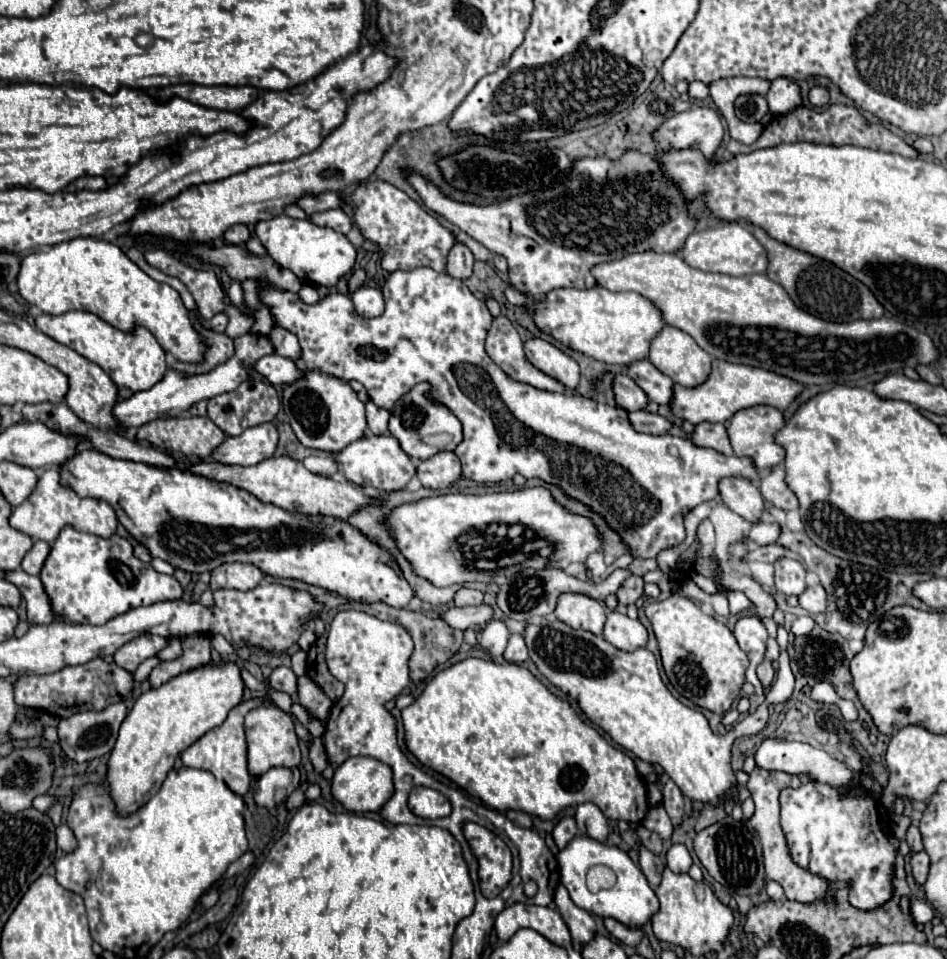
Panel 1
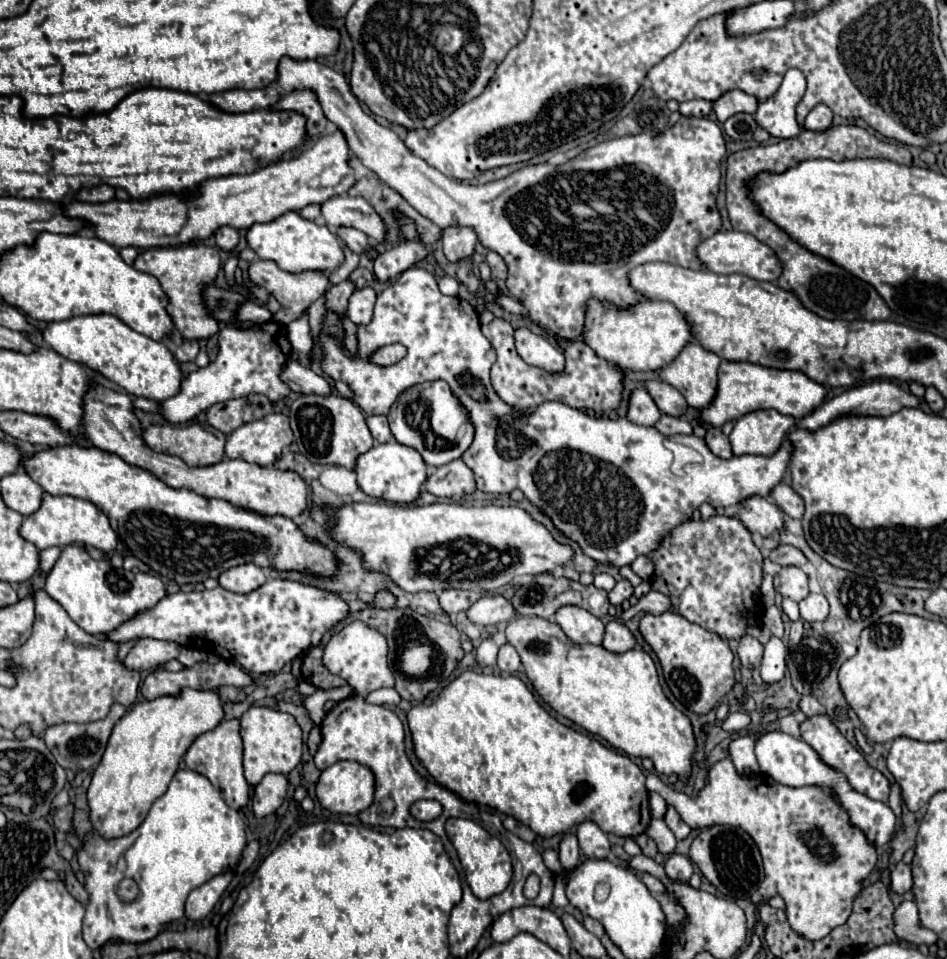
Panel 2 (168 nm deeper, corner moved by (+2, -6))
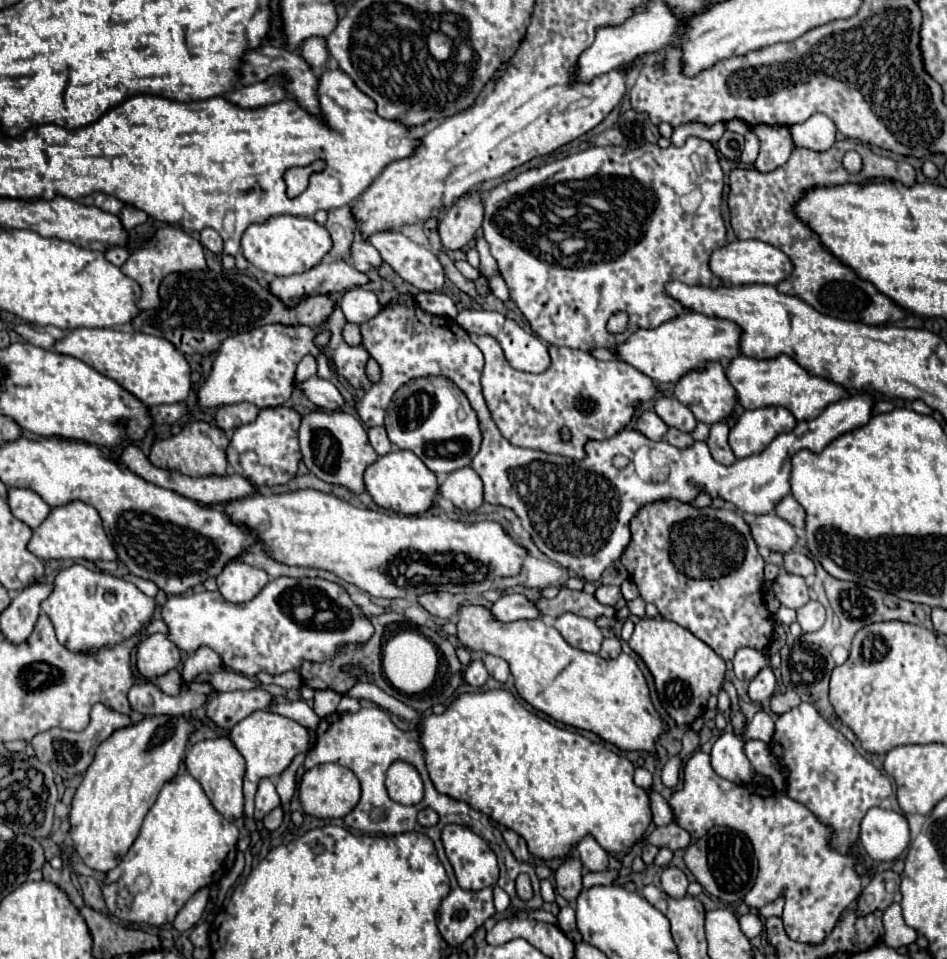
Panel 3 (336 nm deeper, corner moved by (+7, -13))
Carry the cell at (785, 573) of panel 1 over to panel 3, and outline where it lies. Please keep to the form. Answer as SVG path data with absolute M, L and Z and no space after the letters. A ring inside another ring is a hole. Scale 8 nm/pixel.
M781 571L773 581L773 593L781 601L781 605L789 609L799 609L809 601L809 587L805 585L805 579L785 571Z

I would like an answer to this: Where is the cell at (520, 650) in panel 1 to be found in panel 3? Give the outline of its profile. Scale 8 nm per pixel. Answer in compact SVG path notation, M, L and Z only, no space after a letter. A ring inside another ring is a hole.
M485 655L483 663L485 663L485 667L487 667L487 671L489 671L489 675L493 679L497 679L499 683L507 681L507 677L509 677L511 671L509 671L509 663L505 659L495 657L495 655Z

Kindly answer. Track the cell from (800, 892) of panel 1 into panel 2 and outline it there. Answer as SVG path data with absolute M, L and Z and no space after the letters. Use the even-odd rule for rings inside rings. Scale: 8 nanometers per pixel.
M726 758L708 768L706 784L696 796L676 792L656 774L648 774L646 788L650 792L660 792L690 828L704 830L716 824L744 828L756 840L766 872L764 882L752 896L754 904L768 902L772 896L782 896L790 928L806 940L820 940L828 936L832 928L848 920L864 878L878 862L874 844L868 842L860 828L850 826L848 812L818 786L790 788L766 774L740 776ZM812 832L818 832L832 846L832 854L818 856L806 844Z

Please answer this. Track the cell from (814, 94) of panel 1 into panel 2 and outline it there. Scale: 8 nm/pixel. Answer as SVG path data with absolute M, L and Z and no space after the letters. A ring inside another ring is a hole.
M818 104L818 106L812 108L812 112L806 116L806 120L804 120L804 130L826 132L826 130L832 126L832 116L834 116L834 112L832 112L826 104Z

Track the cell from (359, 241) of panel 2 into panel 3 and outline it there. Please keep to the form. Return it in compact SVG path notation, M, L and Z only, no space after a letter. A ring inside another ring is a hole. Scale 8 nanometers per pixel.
M359 237L351 243L351 259L353 259L353 267L363 273L377 269L383 263L379 251L371 243L361 241Z

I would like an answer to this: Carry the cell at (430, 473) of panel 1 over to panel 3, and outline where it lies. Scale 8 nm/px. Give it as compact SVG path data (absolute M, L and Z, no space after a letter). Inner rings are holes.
M463 467L447 475L439 485L439 495L449 499L461 511L475 511L483 503L481 479L471 467Z

